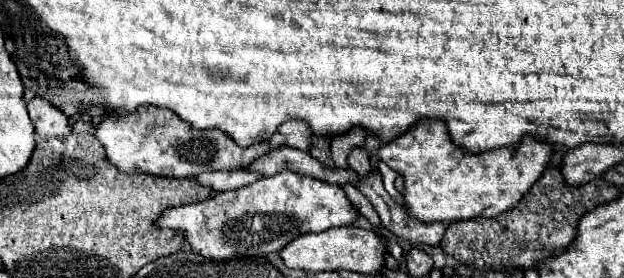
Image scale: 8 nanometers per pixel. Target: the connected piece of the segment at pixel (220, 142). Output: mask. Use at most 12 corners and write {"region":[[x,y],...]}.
{"region":[[153,105],[113,113],[95,137],[119,171],[195,177],[243,169],[283,145],[309,151],[305,121],[241,149]]}

